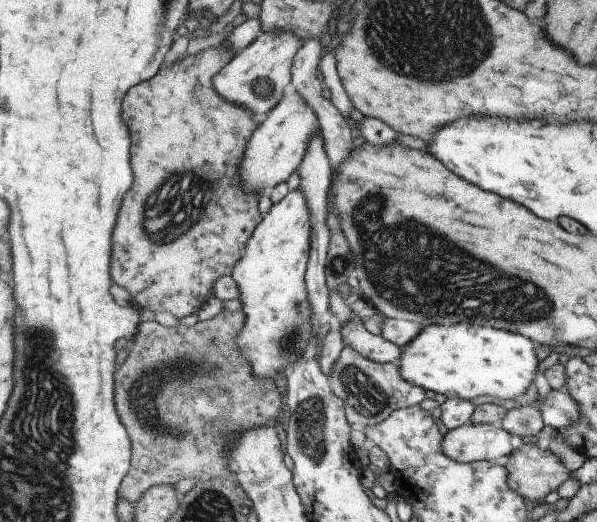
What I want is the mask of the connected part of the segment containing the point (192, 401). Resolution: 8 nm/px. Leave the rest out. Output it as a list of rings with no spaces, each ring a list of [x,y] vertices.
[[[225,310],[193,326],[167,327],[156,321],[141,323],[130,354],[117,370],[117,408],[135,438],[135,458],[121,486],[121,498],[131,500],[135,506],[156,484],[173,485],[183,478],[206,481],[227,476],[231,440],[249,428],[273,426],[283,404],[283,389],[276,379],[257,380],[251,362],[241,352],[237,336],[246,320],[245,312]]]

